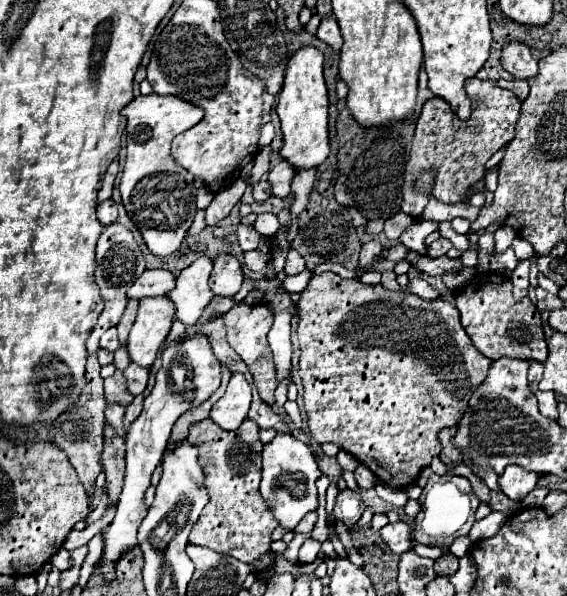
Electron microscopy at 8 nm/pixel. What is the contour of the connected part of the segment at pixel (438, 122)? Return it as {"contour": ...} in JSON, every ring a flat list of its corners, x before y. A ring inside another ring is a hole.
{"contour":[[468,79,466,93,472,101,472,115,468,121,460,121,450,105,440,99,432,97,424,103,420,119,416,123,416,135,412,145,412,155,406,165,404,173,404,201,402,211,420,219,430,195,444,201,444,203,458,203,464,199,466,189,472,183,478,183,486,175,486,161,502,149,506,143,514,139,514,125,520,113,520,101,506,89,500,89,492,81],[422,171,434,171,434,185,430,191,414,191,414,181]]}

